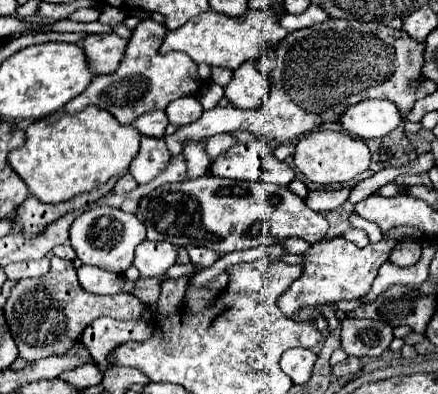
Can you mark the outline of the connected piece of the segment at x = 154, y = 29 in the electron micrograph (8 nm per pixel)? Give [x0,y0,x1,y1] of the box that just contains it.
[63,19,199,125]

